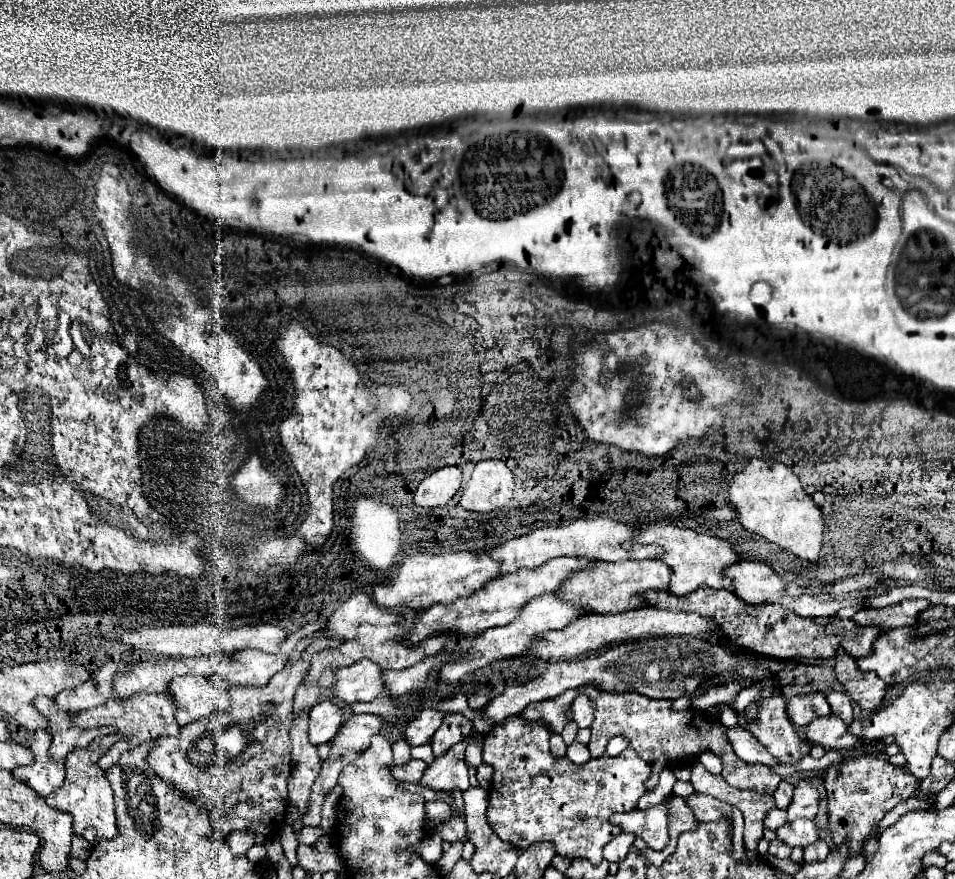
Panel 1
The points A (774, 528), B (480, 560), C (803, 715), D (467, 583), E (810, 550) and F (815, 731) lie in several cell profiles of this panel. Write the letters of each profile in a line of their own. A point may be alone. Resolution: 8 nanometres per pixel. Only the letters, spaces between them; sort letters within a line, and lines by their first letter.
A E
B D
C
F

